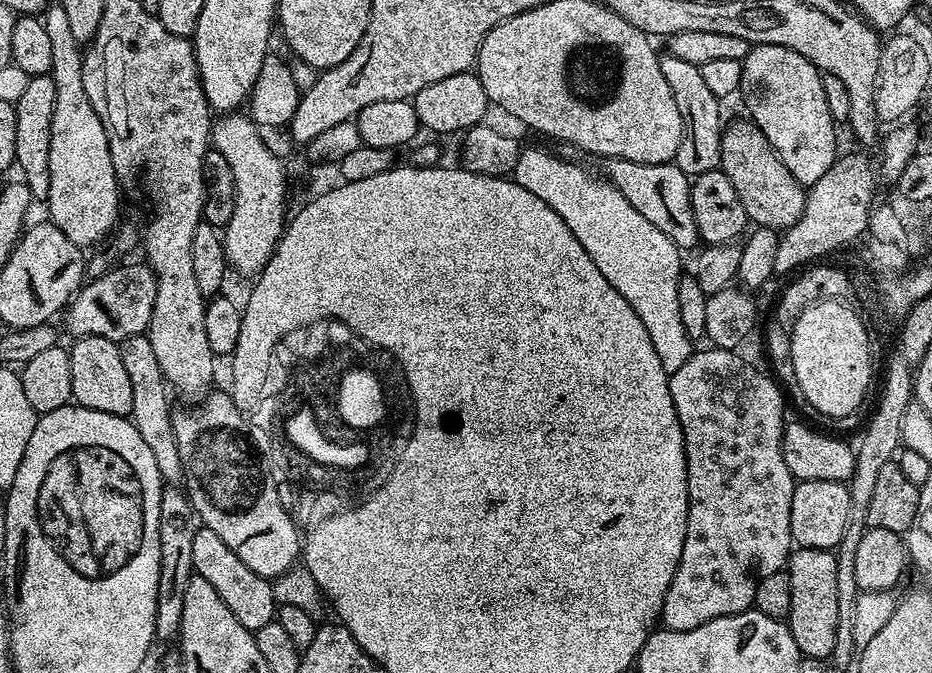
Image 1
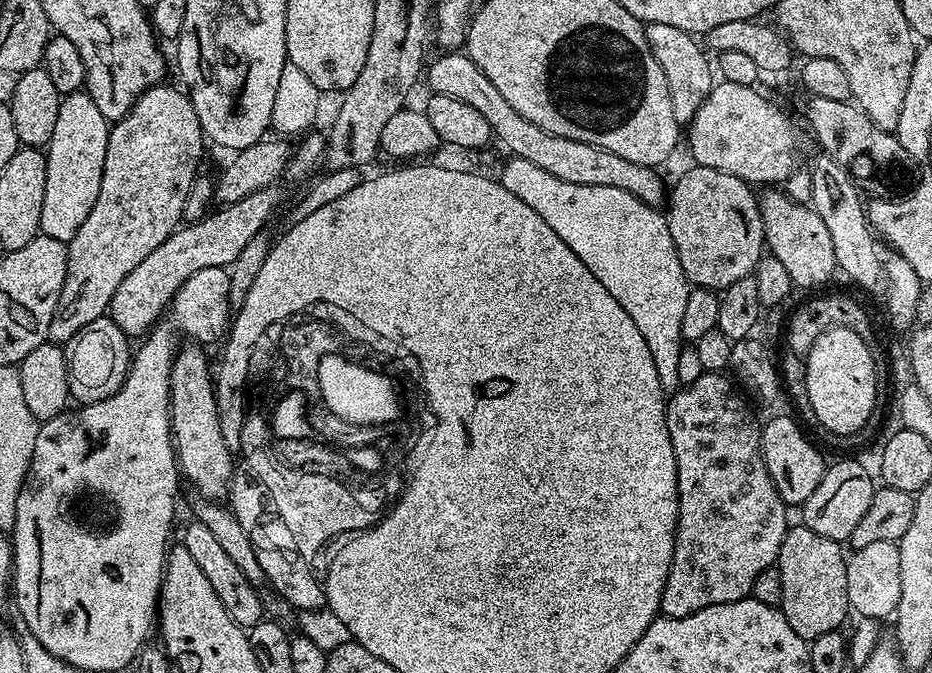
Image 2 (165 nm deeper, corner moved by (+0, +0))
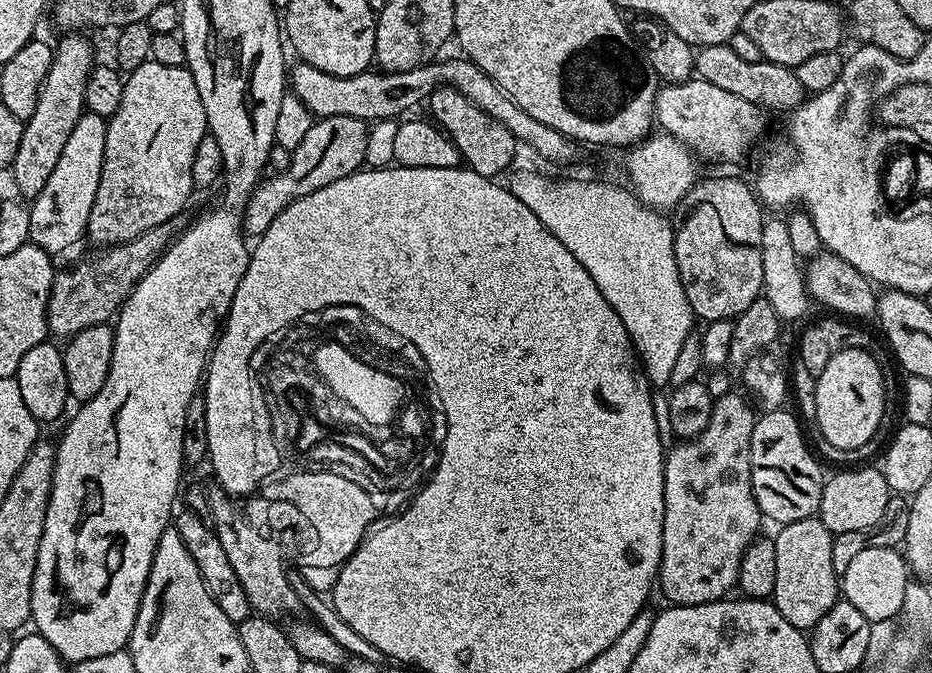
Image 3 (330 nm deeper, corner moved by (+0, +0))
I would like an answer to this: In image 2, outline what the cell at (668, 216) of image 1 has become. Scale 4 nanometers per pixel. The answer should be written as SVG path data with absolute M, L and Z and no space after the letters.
M448 50L440 55L444 56L438 57L432 65L427 65L427 91L437 96L458 98L474 106L474 110L478 110L478 114L482 114L482 118L490 122L493 137L498 144L500 140L508 154L526 158L526 162L534 162L534 166L554 174L554 178L562 178L562 182L575 182L577 186L614 186L653 206L659 205L665 199L666 184L664 188L656 168L638 166L638 162L626 162L626 158L618 158L618 154L610 154L610 150L562 138L558 134L542 130L542 126L534 126L534 122L522 118L522 114L518 114L518 110L514 110L514 106L510 106L510 102L502 98L494 82L490 82L490 78L486 78L482 70L478 70L476 63L468 57L467 51Z

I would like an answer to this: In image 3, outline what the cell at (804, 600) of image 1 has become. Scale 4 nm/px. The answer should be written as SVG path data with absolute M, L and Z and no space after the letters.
M816 516L802 518L798 522L790 522L779 529L780 533L775 533L776 553L778 554L778 570L774 573L774 590L770 597L777 610L790 622L790 626L801 630L811 630L834 606L841 595L842 588L838 583L838 573L834 570L834 565L830 563L830 550L832 549L833 532L826 530L826 526Z

